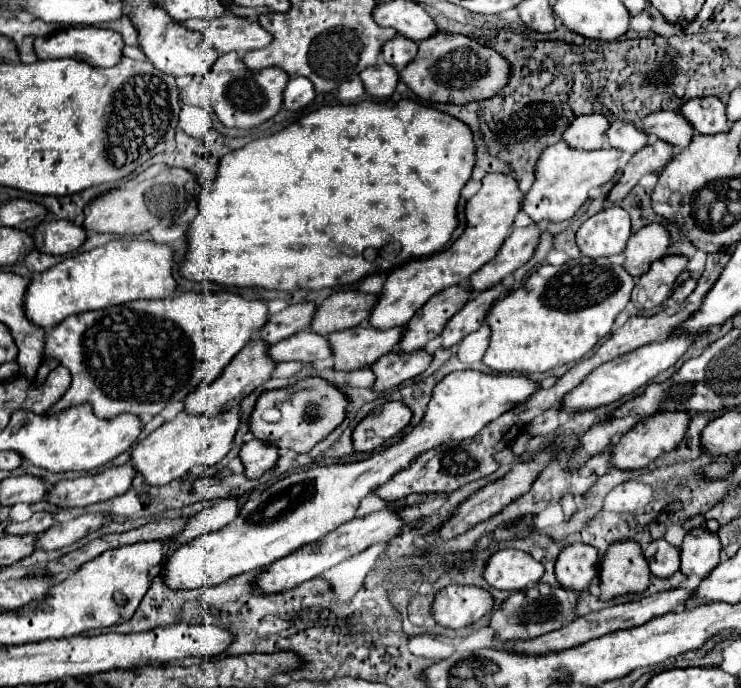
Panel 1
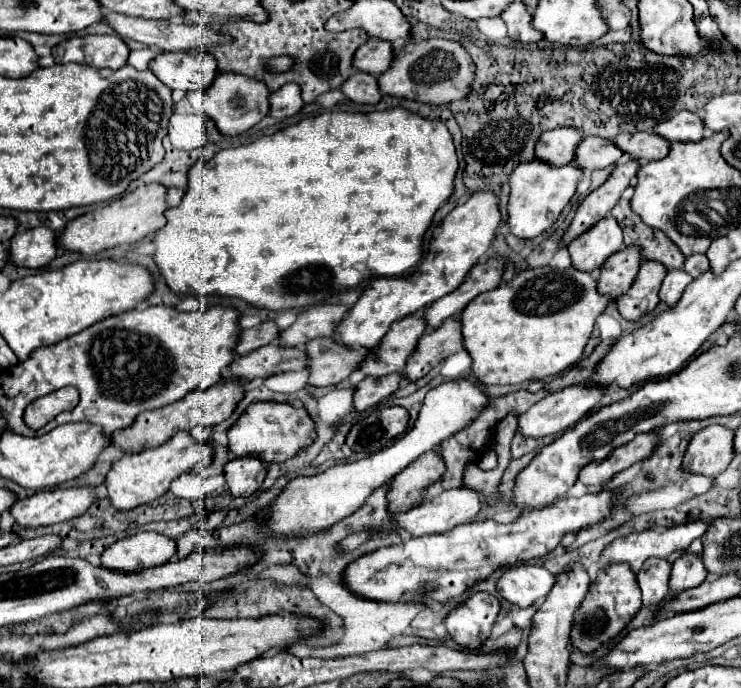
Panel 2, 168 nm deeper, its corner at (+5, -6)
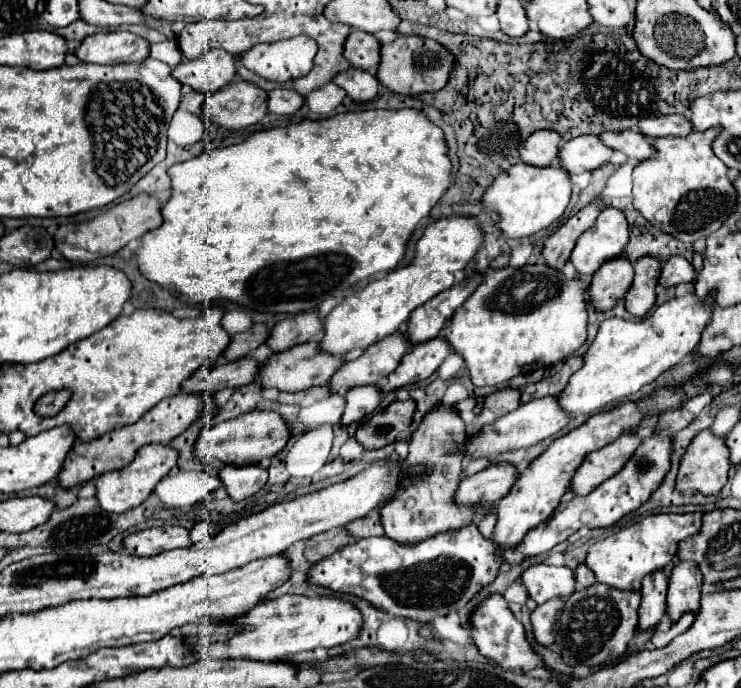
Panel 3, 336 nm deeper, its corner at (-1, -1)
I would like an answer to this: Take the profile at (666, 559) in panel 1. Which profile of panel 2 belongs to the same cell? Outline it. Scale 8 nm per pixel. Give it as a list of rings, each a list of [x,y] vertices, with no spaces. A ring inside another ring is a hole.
[[[650,558],[638,572],[638,586],[642,590],[642,606],[650,608],[660,604],[668,596],[670,562],[662,558]]]

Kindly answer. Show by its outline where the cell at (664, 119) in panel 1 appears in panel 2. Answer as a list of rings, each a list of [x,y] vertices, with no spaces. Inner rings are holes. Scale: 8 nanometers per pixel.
[[[636,132],[636,134],[618,134],[614,144],[620,146],[622,152],[636,158],[640,164],[650,160],[660,160],[668,154],[670,144],[654,132]]]

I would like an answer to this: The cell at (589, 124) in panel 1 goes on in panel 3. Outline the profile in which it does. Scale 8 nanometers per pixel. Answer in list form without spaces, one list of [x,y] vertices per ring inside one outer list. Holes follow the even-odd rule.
[[[536,131],[522,143],[520,149],[520,159],[524,163],[536,165],[536,167],[546,167],[552,165],[558,159],[558,151],[562,145],[562,137],[556,131]]]

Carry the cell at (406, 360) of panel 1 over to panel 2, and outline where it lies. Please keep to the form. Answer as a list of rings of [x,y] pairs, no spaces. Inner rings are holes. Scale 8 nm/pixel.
[[[390,374],[384,378],[364,378],[360,384],[356,384],[354,390],[354,410],[364,412],[366,408],[376,406],[382,398],[398,390],[400,380],[400,374]]]

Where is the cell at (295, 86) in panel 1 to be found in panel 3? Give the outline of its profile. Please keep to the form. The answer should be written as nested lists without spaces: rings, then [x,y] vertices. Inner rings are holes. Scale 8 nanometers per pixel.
[[[274,89],[268,93],[268,109],[276,115],[294,115],[304,103],[304,97],[294,89]]]

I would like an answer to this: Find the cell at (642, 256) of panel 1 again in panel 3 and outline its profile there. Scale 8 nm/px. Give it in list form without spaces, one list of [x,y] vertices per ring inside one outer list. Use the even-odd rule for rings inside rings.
[[[626,257],[606,261],[590,283],[590,299],[598,311],[608,311],[630,289],[634,279],[634,267]]]

